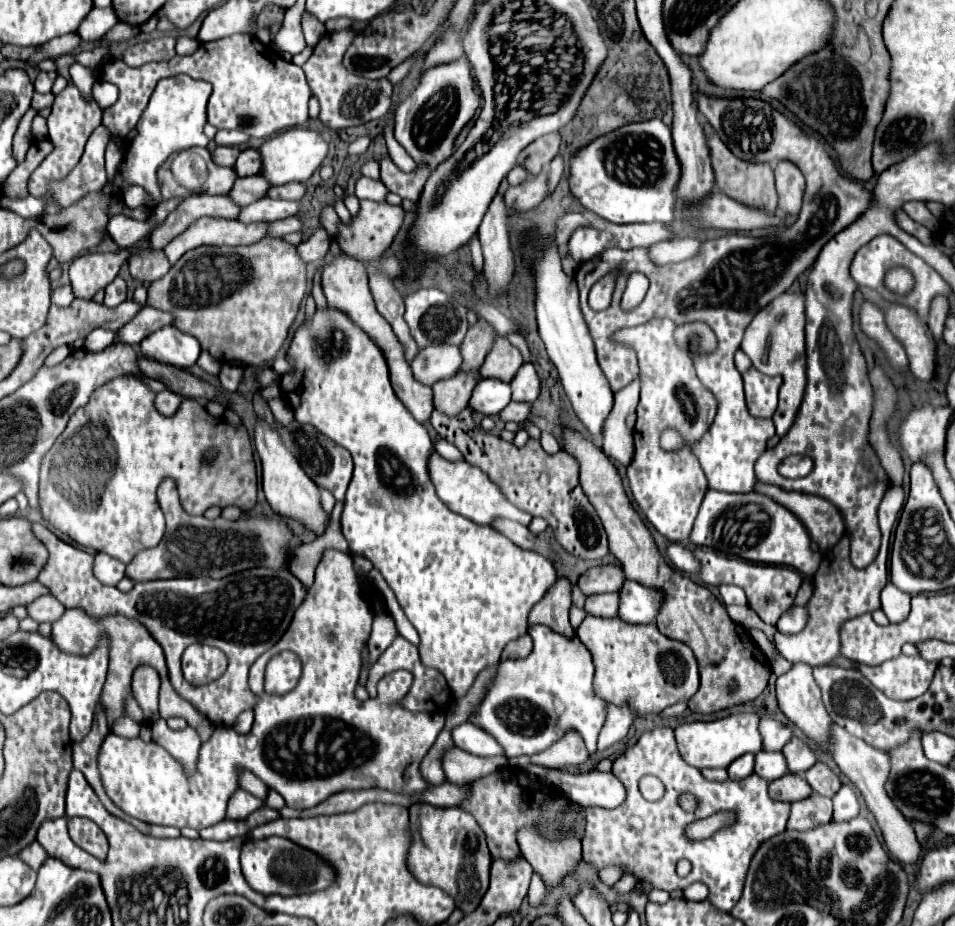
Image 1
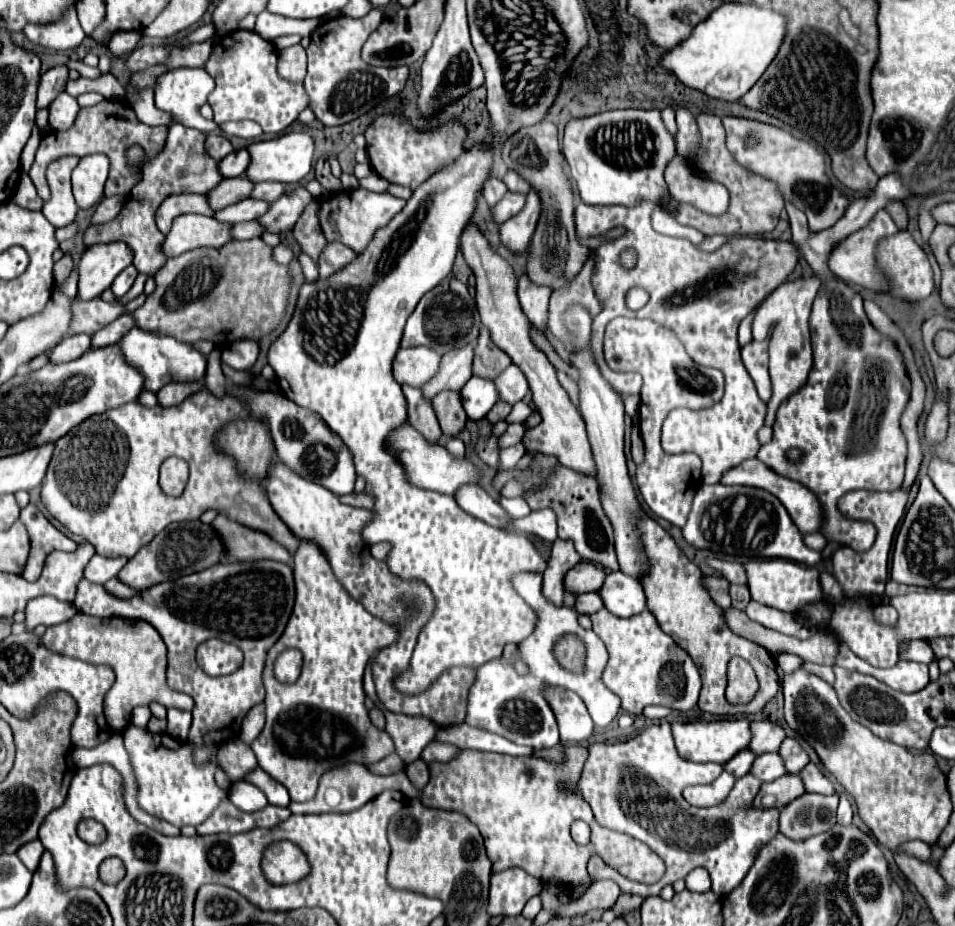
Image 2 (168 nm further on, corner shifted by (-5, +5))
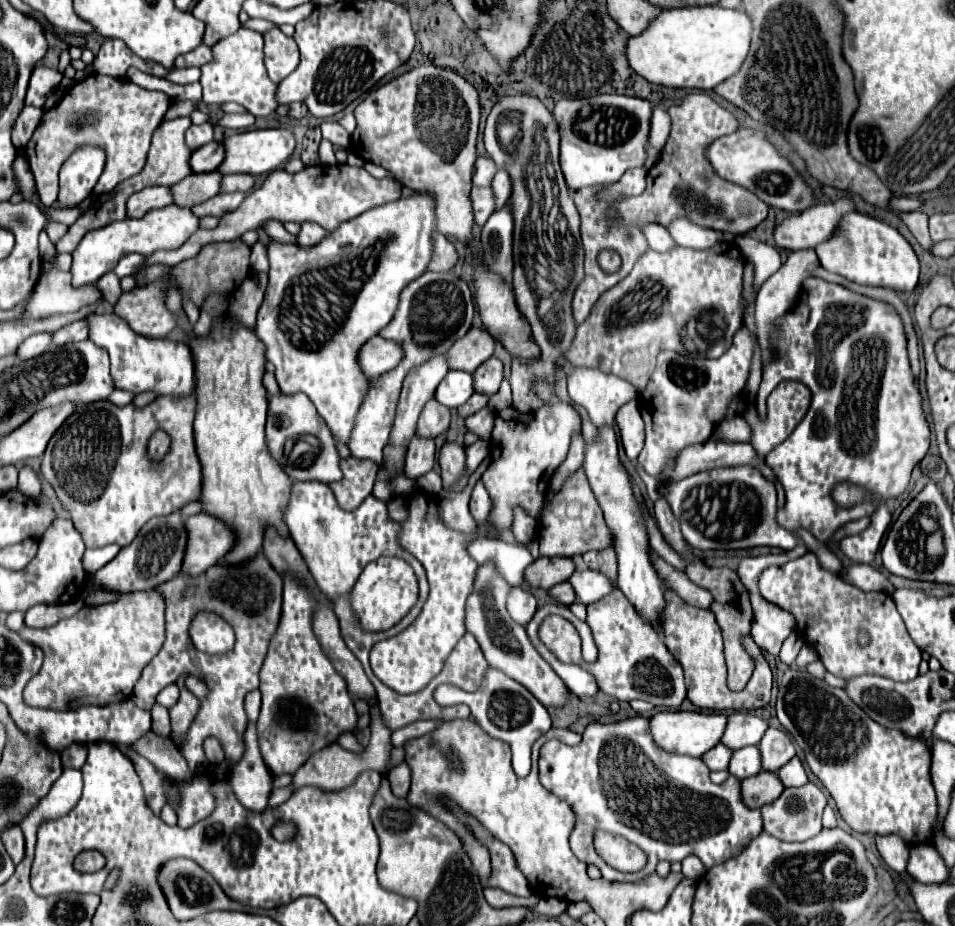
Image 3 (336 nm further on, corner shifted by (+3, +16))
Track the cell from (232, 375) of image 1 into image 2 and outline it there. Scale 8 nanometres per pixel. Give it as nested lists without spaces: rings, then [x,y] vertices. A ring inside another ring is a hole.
[[[241,339],[237,343],[231,343],[227,349],[223,349],[221,359],[239,371],[249,371],[257,359],[259,343],[253,339]]]

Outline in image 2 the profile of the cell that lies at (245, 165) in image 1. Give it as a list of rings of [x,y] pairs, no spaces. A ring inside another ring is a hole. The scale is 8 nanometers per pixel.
[[[245,149],[229,153],[219,161],[219,171],[223,177],[241,177],[249,165],[249,153]]]

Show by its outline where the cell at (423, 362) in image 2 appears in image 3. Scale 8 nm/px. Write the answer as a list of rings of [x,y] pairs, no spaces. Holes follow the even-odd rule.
[[[381,336],[371,338],[359,352],[361,370],[373,378],[397,368],[401,360],[403,360],[401,346],[395,340],[385,340]]]

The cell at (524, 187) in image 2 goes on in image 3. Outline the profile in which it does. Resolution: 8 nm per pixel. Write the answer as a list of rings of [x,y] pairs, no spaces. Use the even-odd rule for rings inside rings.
[[[499,170],[491,182],[491,188],[495,192],[495,198],[497,198],[497,208],[501,208],[501,204],[505,204],[513,192],[513,186],[511,186],[511,176],[505,172],[505,170]]]

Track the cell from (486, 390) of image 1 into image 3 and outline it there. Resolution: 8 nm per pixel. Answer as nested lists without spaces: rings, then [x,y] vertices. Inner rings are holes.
[[[451,370],[449,376],[437,386],[435,400],[445,404],[447,408],[459,408],[469,400],[469,396],[475,392],[473,388],[473,374],[461,372],[461,370]]]

